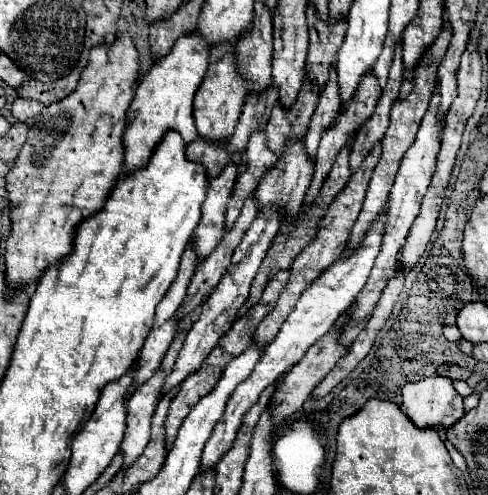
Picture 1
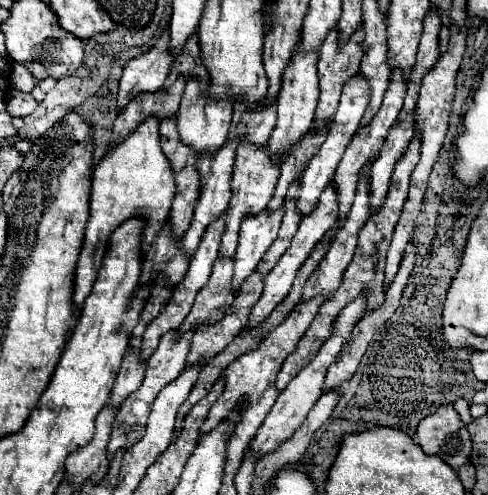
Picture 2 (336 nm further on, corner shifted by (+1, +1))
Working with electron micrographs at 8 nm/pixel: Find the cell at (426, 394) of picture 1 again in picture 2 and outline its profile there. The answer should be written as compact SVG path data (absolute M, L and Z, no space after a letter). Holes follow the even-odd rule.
M453 406L437 408L435 414L417 426L417 442L425 454L439 456L453 470L471 456L471 438Z

